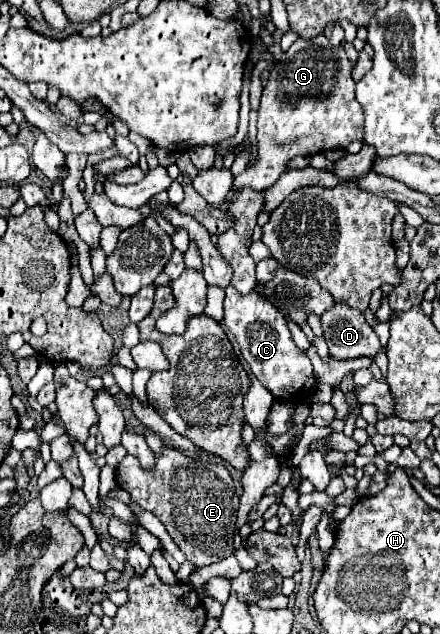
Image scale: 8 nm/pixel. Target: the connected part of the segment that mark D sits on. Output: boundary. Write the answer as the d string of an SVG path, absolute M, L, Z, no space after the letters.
M336 302L332 308L328 308L320 316L320 324L332 358L374 358L380 350L378 336L372 332L364 314L346 306L344 302Z

